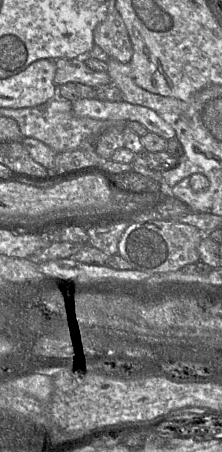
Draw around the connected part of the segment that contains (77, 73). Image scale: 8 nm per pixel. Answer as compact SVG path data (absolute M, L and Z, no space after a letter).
M83 58L52 59L56 62L55 83L59 87L69 82L78 82L91 87L111 83L108 72L90 69Z

